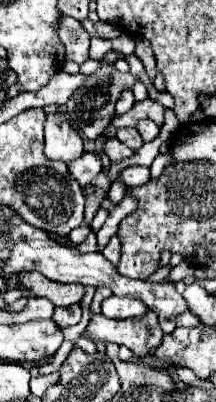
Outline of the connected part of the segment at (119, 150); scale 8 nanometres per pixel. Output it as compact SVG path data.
M106 139L102 153L108 155L110 161L120 161L120 159L130 157L130 155L132 155L132 149L128 149L128 147L126 147L124 143L120 143L118 139Z

